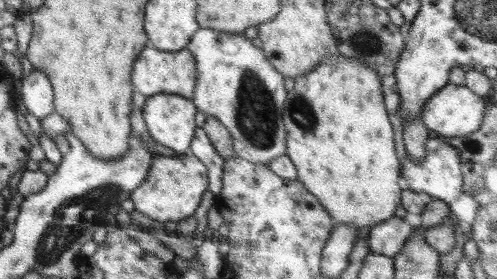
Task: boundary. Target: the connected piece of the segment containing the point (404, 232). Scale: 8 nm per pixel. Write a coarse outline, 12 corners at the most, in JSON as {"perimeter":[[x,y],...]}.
{"perimeter":[[392,216],[370,228],[370,252],[394,257],[414,227]]}

